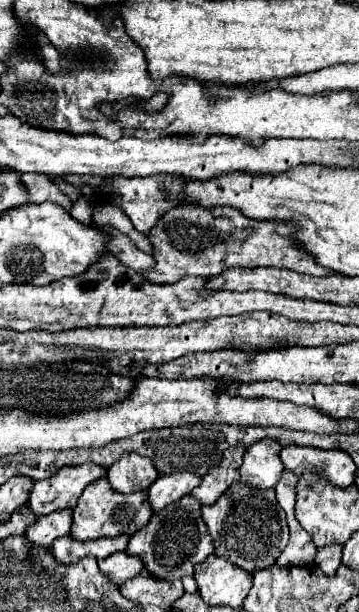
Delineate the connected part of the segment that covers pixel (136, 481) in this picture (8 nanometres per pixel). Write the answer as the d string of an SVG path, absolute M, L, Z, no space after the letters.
M126 453L120 461L116 461L108 471L106 479L110 487L118 493L136 493L146 491L158 477L152 461L148 457L140 457L136 453Z

